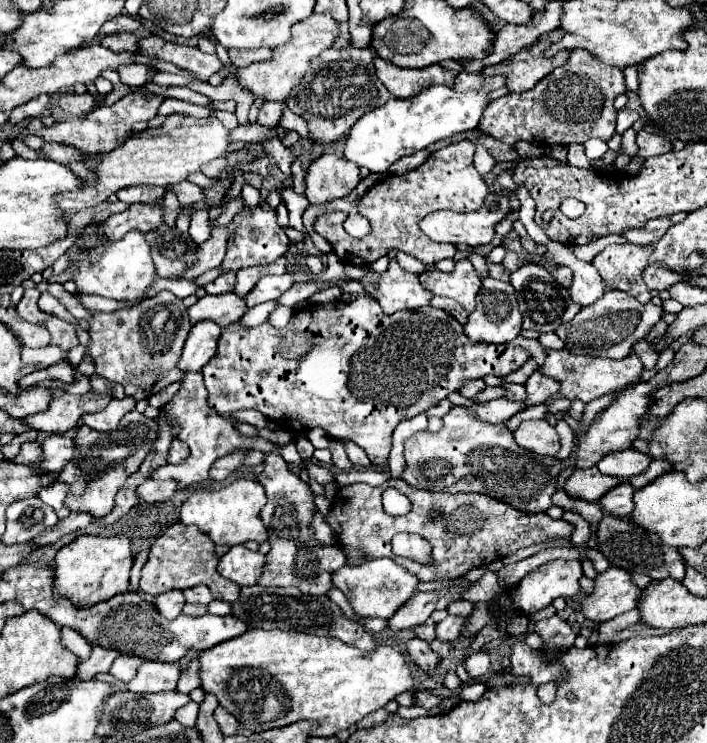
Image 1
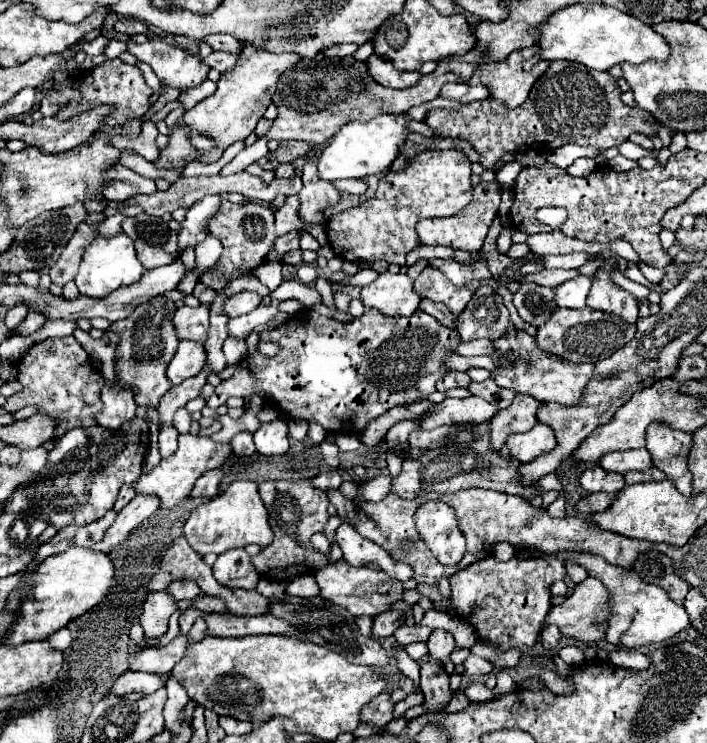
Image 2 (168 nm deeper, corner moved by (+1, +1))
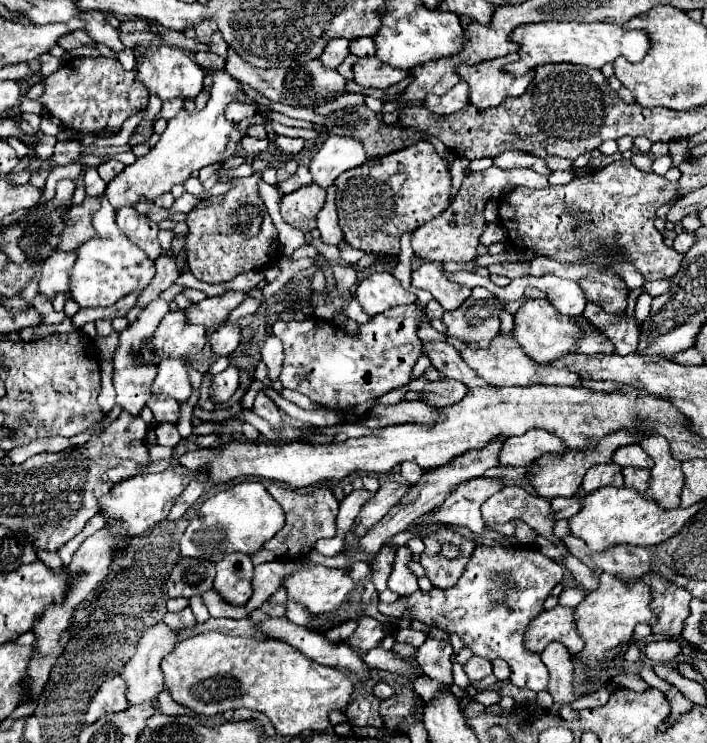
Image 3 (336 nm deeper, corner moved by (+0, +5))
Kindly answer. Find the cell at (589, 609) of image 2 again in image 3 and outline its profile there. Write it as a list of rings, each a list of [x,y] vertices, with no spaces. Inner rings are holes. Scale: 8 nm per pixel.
[[[557,604],[551,610],[543,610],[527,628],[527,648],[539,652],[553,640],[565,644],[565,648],[575,654],[581,652],[585,642],[575,626],[575,608]]]

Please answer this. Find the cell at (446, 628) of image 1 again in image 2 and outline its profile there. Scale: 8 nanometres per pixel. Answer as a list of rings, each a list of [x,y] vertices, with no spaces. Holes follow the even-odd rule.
[[[434,630],[430,634],[430,640],[426,642],[428,646],[428,654],[434,662],[438,662],[440,666],[444,666],[444,662],[448,660],[448,656],[454,652],[454,638],[450,632],[446,630]]]

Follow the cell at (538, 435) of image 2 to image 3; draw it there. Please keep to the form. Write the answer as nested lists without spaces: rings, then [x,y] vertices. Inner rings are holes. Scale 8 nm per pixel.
[[[533,428],[521,436],[511,436],[505,440],[499,460],[501,466],[529,466],[529,462],[541,458],[549,452],[563,452],[563,442],[541,428]]]

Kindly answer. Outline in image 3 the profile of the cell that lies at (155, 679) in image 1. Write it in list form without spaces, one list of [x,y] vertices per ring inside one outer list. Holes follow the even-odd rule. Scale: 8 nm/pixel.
[[[113,676],[107,682],[103,682],[87,708],[85,722],[91,724],[91,722],[99,720],[99,716],[105,716],[107,712],[119,712],[119,710],[127,708],[129,702],[127,702],[125,694],[127,694],[127,682],[121,676]]]

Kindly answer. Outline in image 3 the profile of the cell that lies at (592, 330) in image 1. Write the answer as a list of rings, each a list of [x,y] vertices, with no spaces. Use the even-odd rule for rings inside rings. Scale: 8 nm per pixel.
[[[527,300],[515,314],[515,340],[523,346],[523,350],[535,360],[535,362],[553,362],[559,360],[571,352],[575,354],[613,354],[615,344],[595,328],[585,316],[563,316],[557,312],[549,300]]]

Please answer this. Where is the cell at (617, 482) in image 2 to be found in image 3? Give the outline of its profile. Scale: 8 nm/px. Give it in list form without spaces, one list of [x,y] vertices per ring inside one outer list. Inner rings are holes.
[[[615,462],[599,464],[599,466],[595,466],[587,472],[581,486],[587,494],[591,494],[591,492],[595,492],[597,488],[603,488],[603,486],[623,486],[621,466],[615,464]]]

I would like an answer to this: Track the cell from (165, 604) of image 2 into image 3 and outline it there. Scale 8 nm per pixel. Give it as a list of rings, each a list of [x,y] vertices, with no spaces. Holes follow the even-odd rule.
[[[157,622],[149,628],[145,628],[145,632],[141,632],[139,642],[135,646],[137,650],[121,672],[121,676],[127,680],[127,700],[129,700],[129,704],[153,700],[163,690],[163,672],[159,668],[159,662],[175,648],[175,644],[177,644],[177,632],[171,630],[165,622]]]

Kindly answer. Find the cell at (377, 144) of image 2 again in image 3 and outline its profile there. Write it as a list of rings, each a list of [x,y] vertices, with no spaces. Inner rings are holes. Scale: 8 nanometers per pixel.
[[[329,134],[321,150],[313,156],[309,170],[313,174],[313,180],[319,186],[327,188],[331,186],[331,182],[337,180],[339,174],[361,166],[365,160],[367,160],[367,152],[361,140],[351,136]]]

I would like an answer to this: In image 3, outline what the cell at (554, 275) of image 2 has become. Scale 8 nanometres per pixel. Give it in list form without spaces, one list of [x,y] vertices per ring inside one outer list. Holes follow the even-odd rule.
[[[505,262],[505,264],[491,264],[489,266],[491,274],[501,274],[507,278],[523,278],[529,274],[529,264],[527,262]]]

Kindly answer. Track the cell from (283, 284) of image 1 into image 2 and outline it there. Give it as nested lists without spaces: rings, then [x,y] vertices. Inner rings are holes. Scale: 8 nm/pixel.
[[[238,292],[238,294],[234,294],[234,296],[224,300],[224,314],[228,318],[236,318],[236,316],[248,314],[254,308],[258,308],[260,300],[262,298],[256,292]]]

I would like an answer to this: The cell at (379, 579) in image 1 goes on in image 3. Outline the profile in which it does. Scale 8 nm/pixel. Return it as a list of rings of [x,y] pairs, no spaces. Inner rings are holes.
[[[313,564],[301,568],[285,578],[287,596],[305,604],[315,614],[329,614],[343,606],[343,602],[357,590],[343,568],[327,568]]]

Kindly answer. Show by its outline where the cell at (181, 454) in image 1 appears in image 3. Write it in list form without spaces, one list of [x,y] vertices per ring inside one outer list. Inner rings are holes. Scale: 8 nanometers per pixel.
[[[171,422],[157,424],[155,434],[157,434],[157,444],[161,444],[161,446],[177,446],[181,440],[175,424],[171,424]]]

